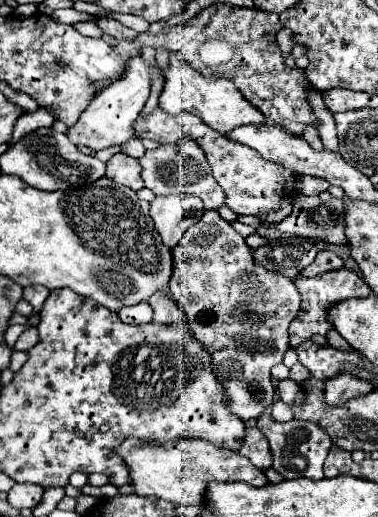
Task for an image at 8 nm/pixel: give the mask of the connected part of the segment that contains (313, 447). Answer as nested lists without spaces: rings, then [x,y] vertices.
[[[264,415],[258,417],[258,427],[270,441],[270,451],[274,457],[272,467],[280,475],[284,475],[286,479],[298,479],[298,477],[308,477],[308,479],[316,479],[316,481],[324,479],[322,465],[332,447],[332,439],[326,435],[326,431],[322,431],[322,427],[318,427],[312,421],[296,421],[296,419],[292,419],[288,423],[276,423],[276,421],[264,423]]]

